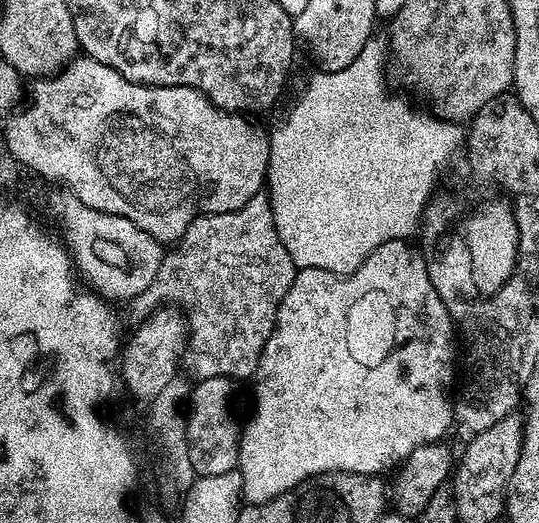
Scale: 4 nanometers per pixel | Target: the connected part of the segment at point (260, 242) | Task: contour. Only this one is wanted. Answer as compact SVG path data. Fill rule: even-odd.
M260 192L244 204L244 208L223 214L201 214L178 239L173 248L162 256L160 272L156 280L144 288L132 300L132 306L141 316L149 316L163 304L173 306L188 316L188 345L184 355L185 365L194 369L195 379L224 376L235 380L253 379L264 344L272 336L276 324L276 312L292 288L296 267L288 248L276 232L276 224L270 207L270 195Z

